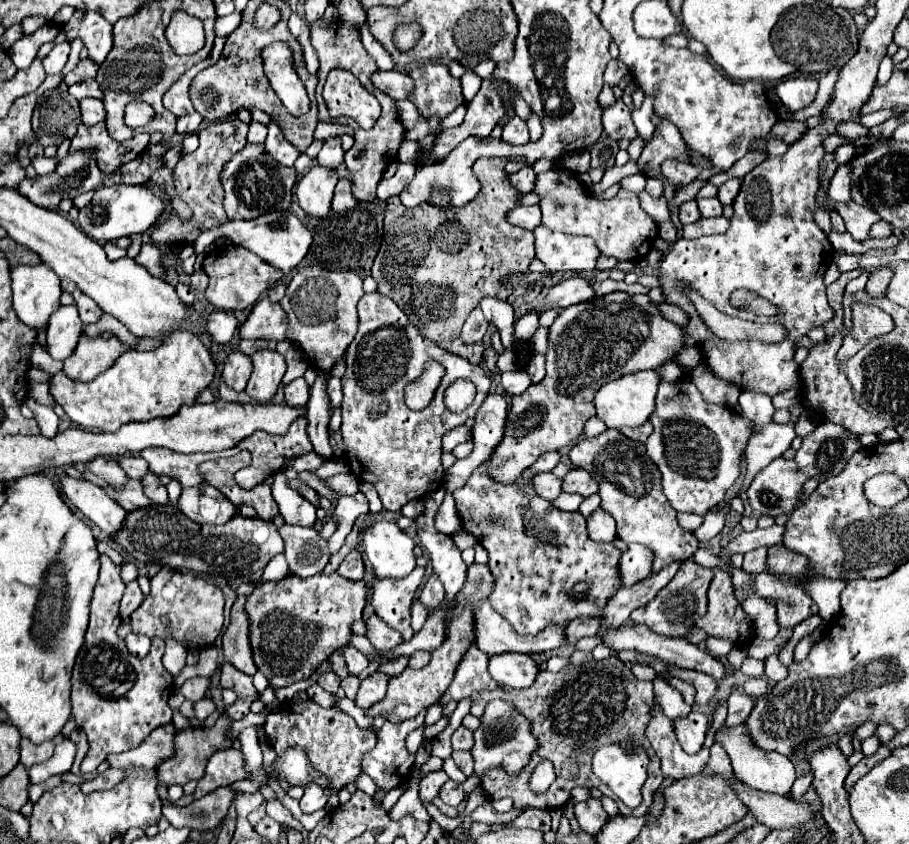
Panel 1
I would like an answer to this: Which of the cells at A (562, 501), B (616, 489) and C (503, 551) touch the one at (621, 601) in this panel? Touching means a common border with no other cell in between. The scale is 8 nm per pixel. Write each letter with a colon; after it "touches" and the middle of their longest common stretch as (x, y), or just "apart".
A: apart
B: touches (667, 565)
C: touches (608, 602)

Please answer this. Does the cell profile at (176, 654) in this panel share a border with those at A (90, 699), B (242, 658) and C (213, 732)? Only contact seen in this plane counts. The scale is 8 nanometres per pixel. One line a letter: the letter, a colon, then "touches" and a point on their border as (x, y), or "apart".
A: touches (163, 663)
B: apart
C: apart

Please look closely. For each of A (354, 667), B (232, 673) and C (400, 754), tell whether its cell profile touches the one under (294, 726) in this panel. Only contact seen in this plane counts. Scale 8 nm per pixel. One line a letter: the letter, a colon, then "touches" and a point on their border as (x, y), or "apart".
A: apart
B: apart
C: touches (368, 751)

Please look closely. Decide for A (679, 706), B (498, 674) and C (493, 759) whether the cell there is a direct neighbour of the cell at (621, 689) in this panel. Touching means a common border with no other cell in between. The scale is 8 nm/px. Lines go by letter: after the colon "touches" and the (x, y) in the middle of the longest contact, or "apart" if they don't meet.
A: touches (652, 692)
B: touches (521, 688)
C: touches (531, 730)

